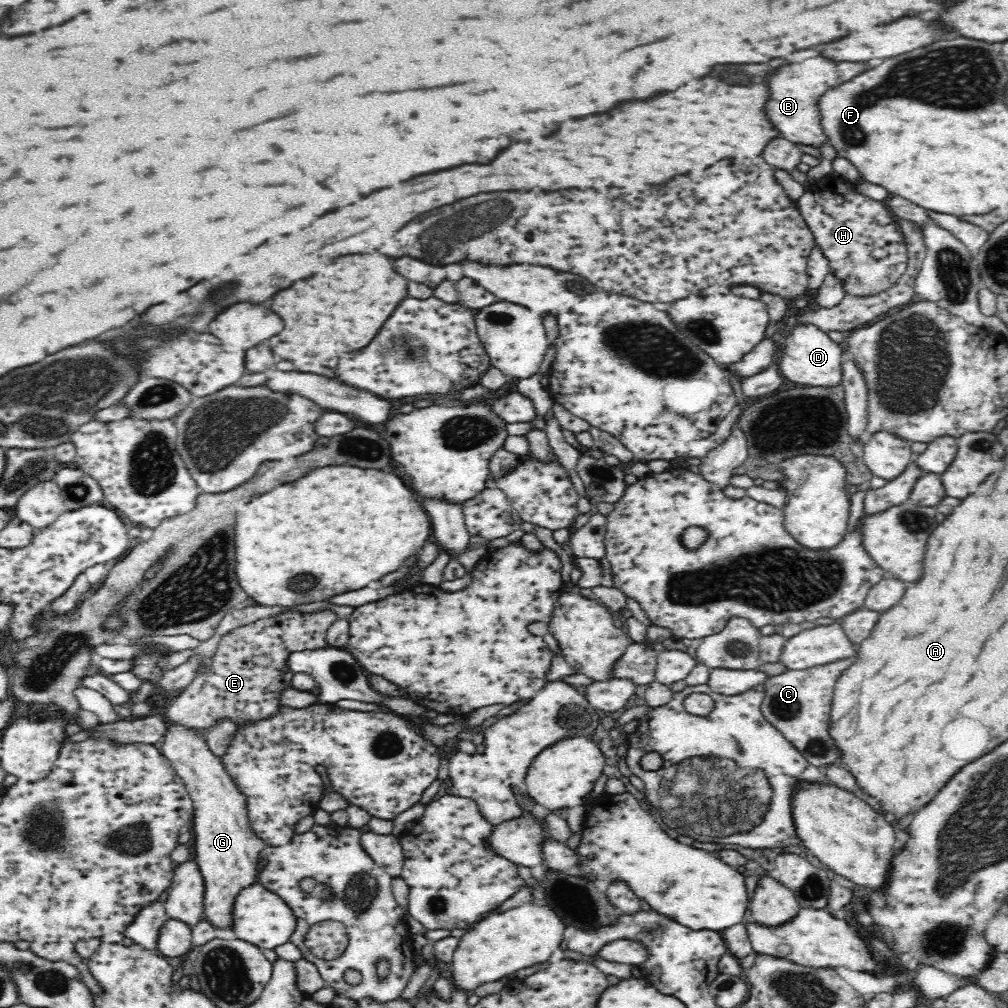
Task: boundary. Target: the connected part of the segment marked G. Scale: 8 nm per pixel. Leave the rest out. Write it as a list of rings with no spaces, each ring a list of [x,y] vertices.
[[[170,726],[161,748],[184,781],[194,803],[191,826],[196,834],[196,861],[205,879],[204,918],[214,928],[228,930],[235,924],[235,903],[240,892],[259,883],[262,854],[268,844],[252,830],[245,810],[245,798],[225,774],[219,757],[214,756],[201,739],[200,730]]]

